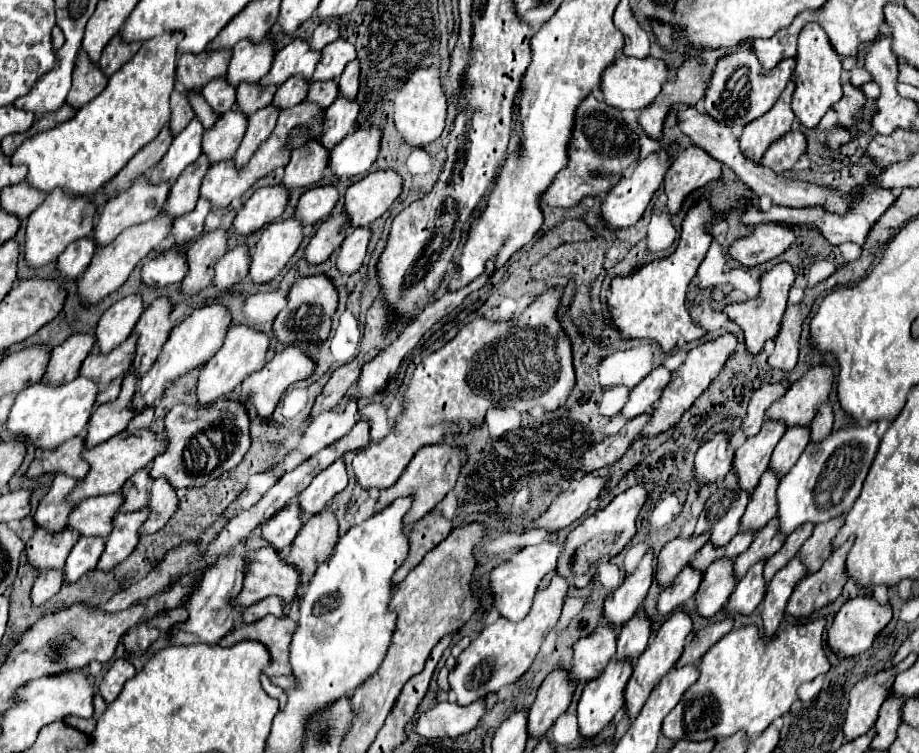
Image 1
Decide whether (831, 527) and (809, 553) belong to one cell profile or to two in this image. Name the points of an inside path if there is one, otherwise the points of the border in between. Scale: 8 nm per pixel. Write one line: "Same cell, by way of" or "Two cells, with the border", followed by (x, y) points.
Same cell, by way of (823, 544)

